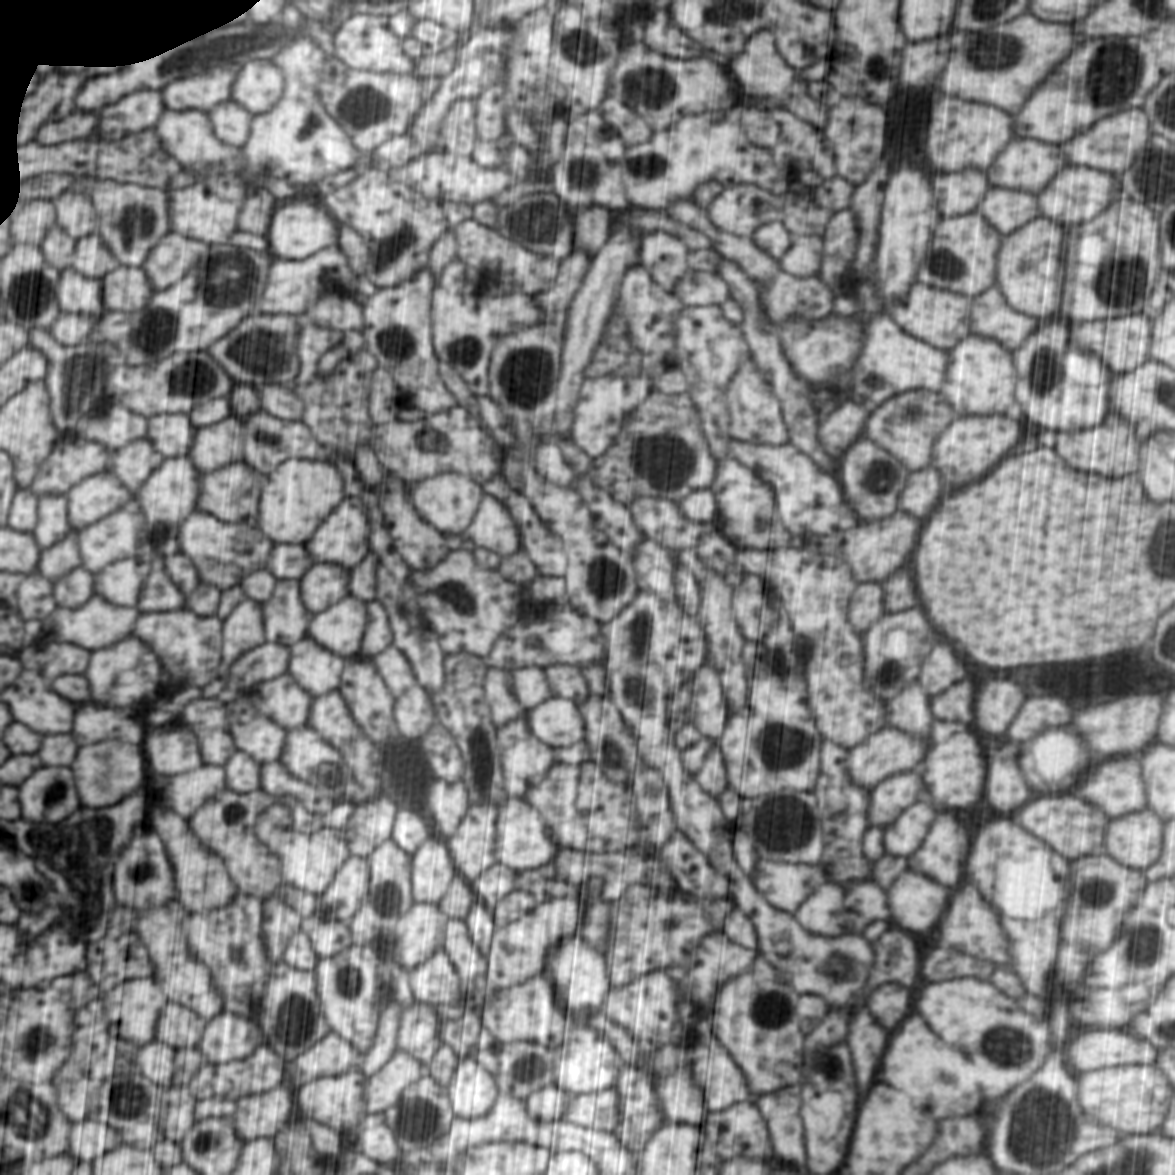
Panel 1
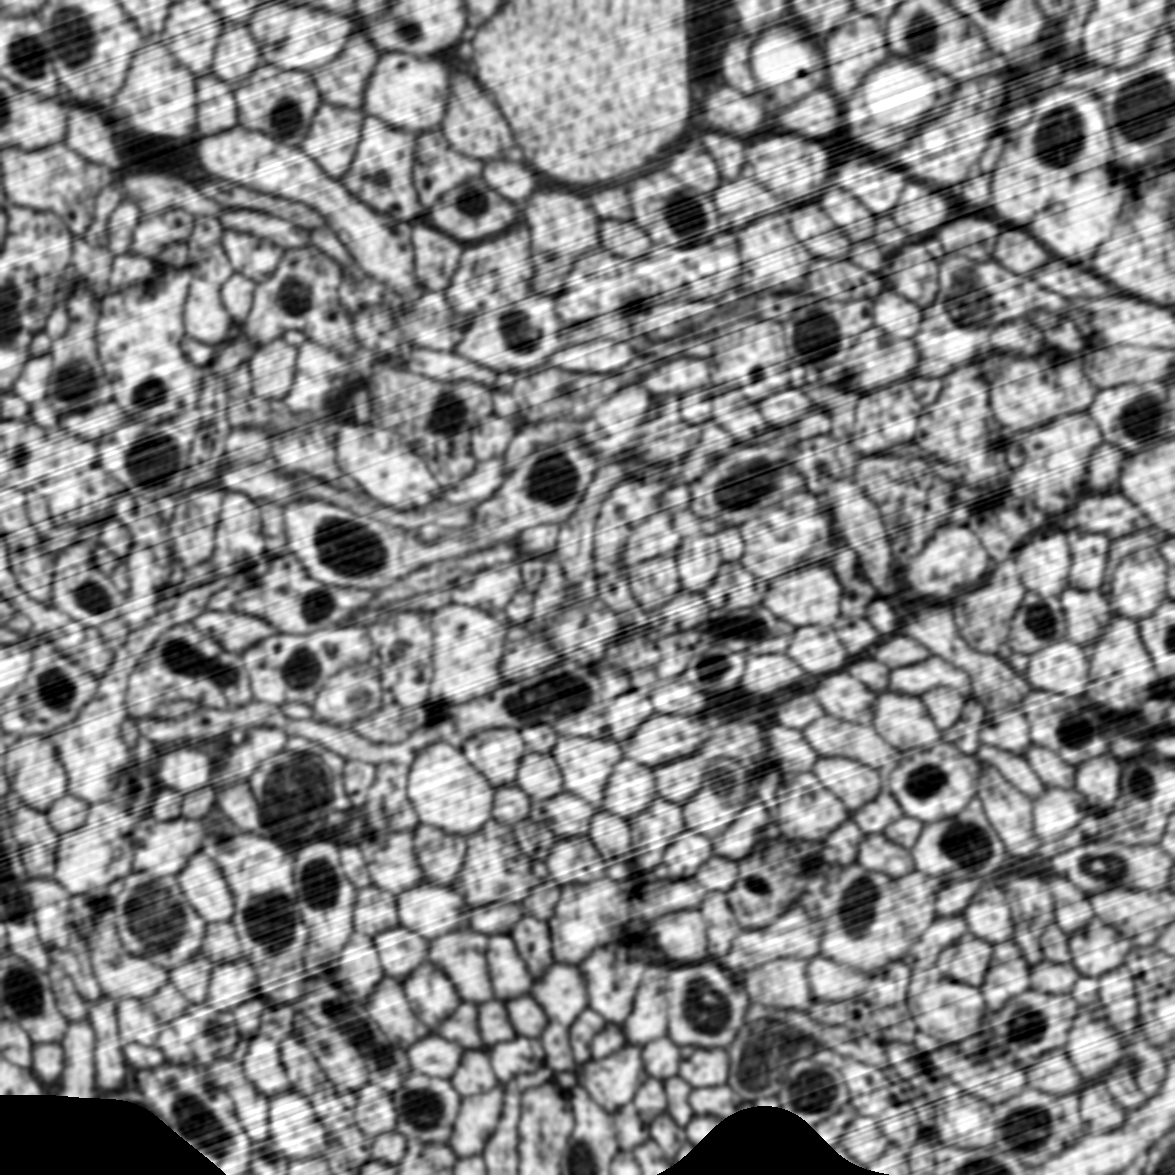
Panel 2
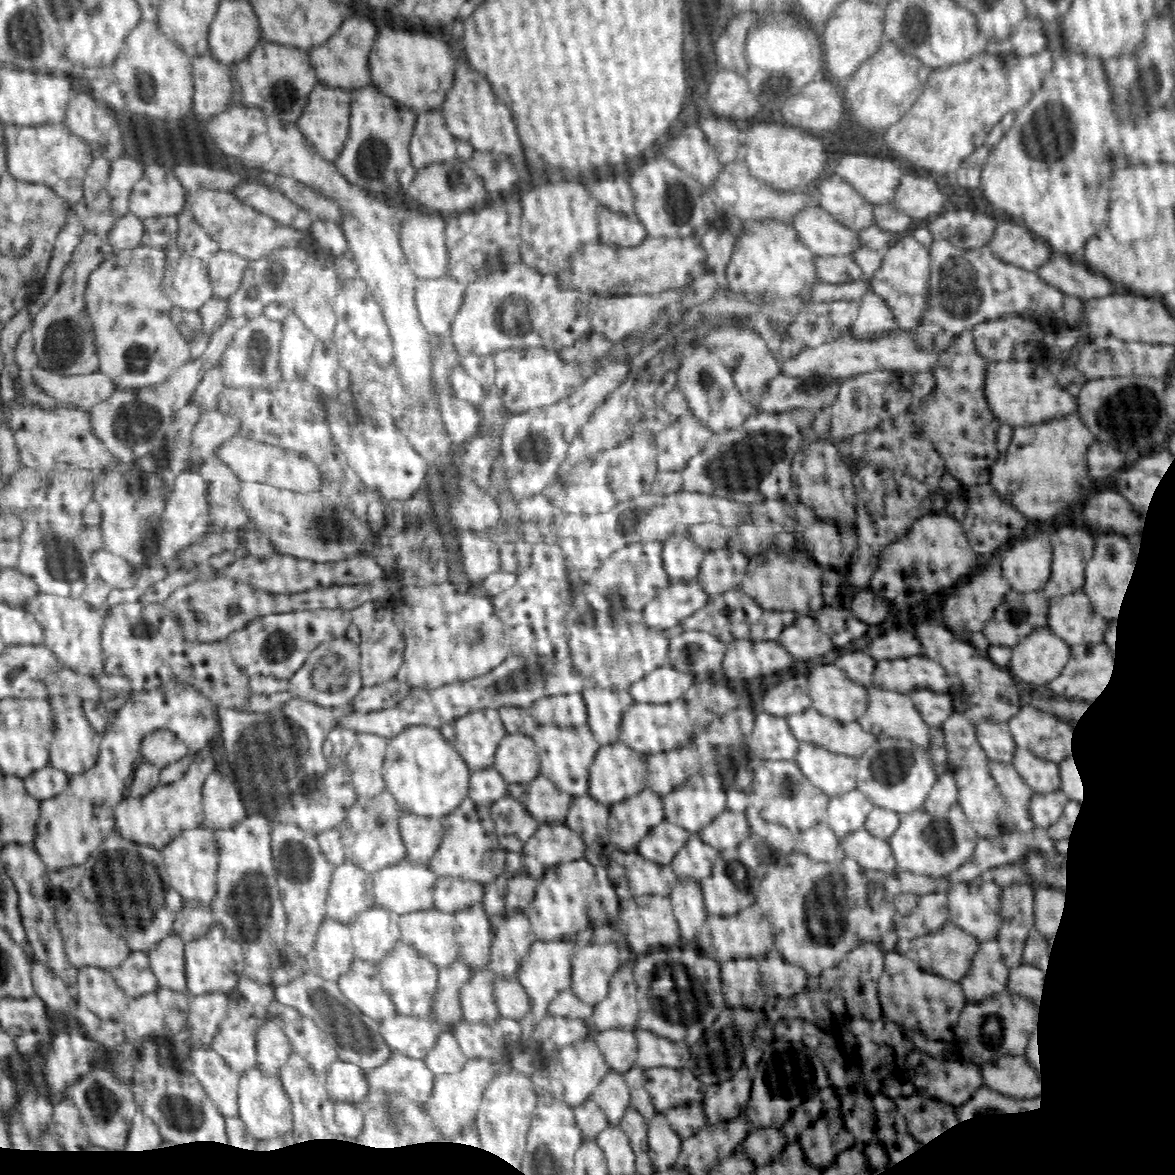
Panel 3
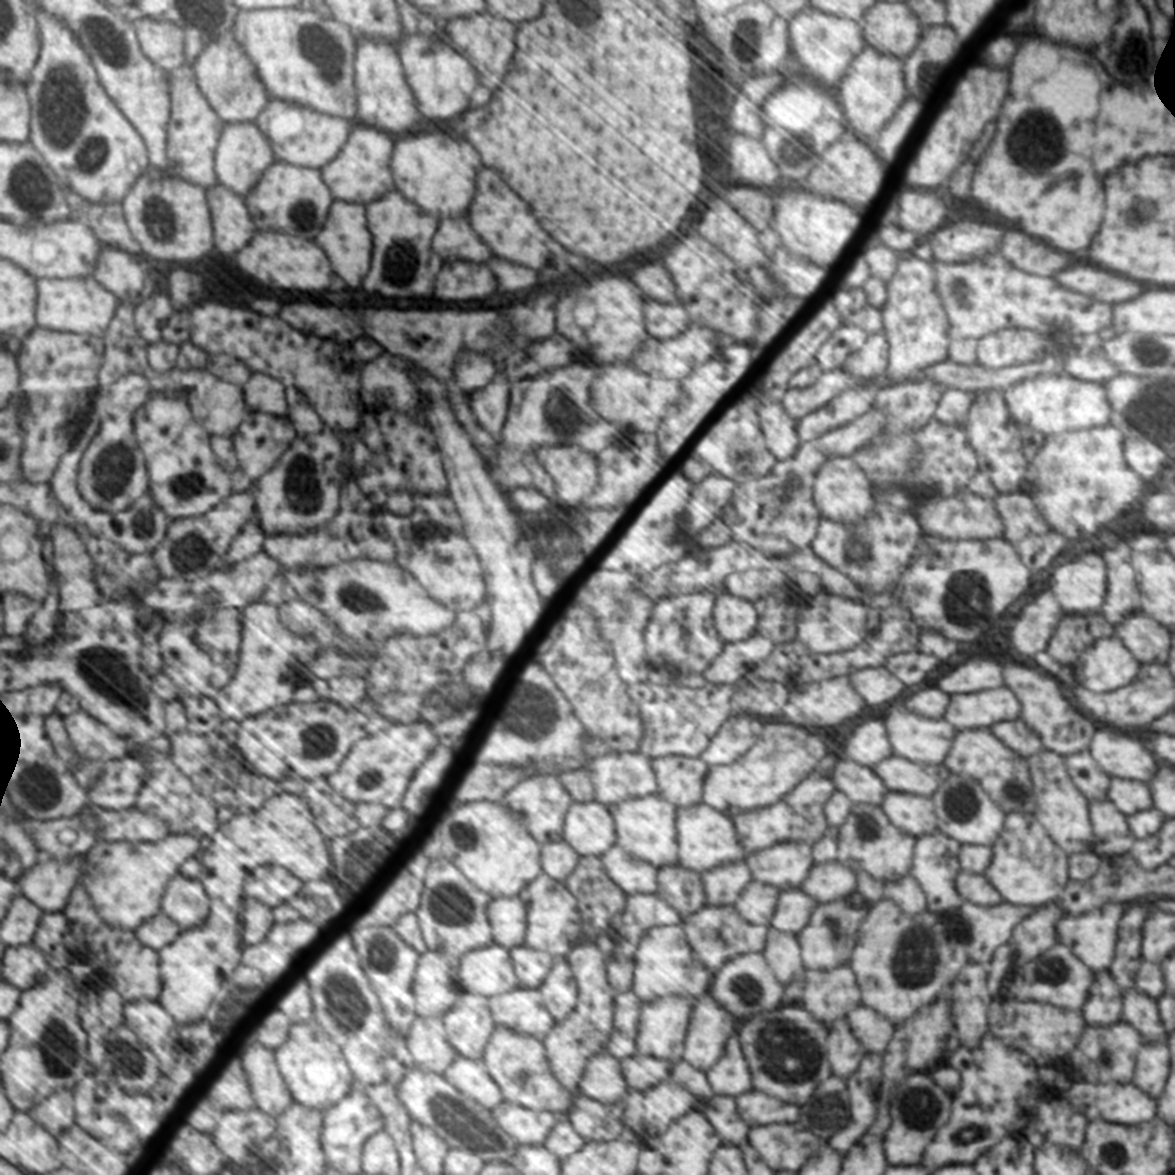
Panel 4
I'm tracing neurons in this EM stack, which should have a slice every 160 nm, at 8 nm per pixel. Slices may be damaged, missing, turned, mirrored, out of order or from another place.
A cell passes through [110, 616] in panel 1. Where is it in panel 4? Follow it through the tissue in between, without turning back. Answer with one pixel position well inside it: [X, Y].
[664, 1023]

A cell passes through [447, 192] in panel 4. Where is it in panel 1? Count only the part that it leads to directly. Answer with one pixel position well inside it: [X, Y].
[979, 380]

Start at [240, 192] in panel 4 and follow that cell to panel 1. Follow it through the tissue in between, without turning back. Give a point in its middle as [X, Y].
[1006, 210]

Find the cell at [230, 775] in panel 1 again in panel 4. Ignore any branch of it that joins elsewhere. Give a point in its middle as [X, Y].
[795, 908]

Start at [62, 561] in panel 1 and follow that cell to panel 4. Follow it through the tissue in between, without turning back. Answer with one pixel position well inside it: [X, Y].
[603, 1082]

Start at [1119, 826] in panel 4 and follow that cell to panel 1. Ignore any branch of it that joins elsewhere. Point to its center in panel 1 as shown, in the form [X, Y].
[385, 1041]

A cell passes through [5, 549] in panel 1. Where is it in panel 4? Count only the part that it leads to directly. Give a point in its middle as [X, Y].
[564, 1141]

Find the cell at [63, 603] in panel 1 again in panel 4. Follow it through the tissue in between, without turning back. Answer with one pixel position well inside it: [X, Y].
[639, 1073]

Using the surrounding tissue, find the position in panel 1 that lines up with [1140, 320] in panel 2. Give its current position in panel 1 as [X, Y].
[836, 1145]

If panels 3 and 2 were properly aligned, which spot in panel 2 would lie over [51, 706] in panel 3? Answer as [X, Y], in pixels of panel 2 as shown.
[79, 731]

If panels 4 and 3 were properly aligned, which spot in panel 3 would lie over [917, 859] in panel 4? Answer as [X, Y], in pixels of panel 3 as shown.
[834, 818]

